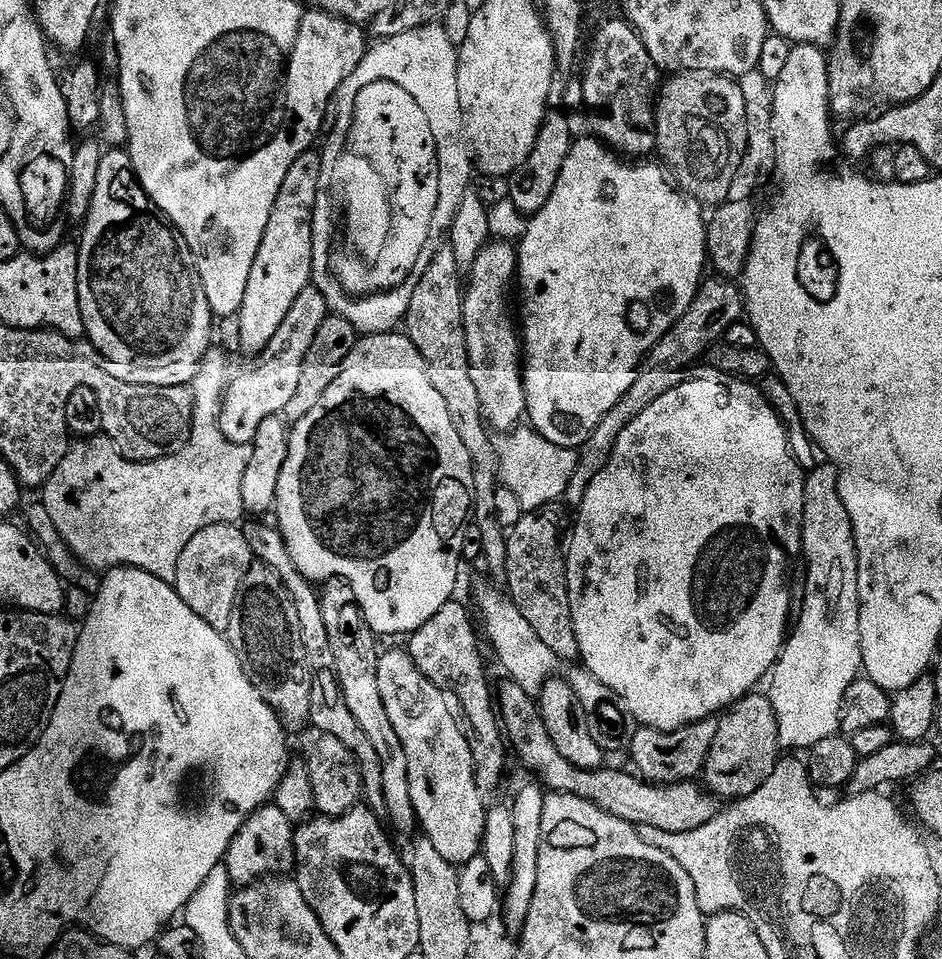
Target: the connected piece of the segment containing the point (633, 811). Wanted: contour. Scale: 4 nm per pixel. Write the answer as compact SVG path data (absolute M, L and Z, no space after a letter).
M505 679L503 683L504 685L500 689L497 687L494 692L494 704L498 709L502 736L507 747L516 751L521 766L526 771L533 772L537 776L533 777L545 789L579 796L615 819L640 830L653 828L656 834L685 836L688 832L694 832L703 824L709 824L711 820L716 819L718 809L712 805L713 799L699 787L696 789L696 784L692 782L657 787L638 778L631 780L624 772L597 770L591 774L578 774L577 769L567 764L562 754L558 754L558 746L554 746L554 738L550 738L550 730L546 730L546 722L542 722L537 701L513 680Z

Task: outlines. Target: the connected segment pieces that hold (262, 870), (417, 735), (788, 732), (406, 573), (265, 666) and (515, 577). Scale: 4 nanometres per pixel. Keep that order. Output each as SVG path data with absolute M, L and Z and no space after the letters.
M276 806L260 808L240 827L240 832L232 839L226 863L228 877L236 886L252 886L265 878L280 878L283 877L280 876L283 872L291 873L296 866L293 821L288 820L286 814Z
M400 650L400 652L385 651L381 655L378 662L378 691L382 693L386 714L390 714L390 723L394 726L394 734L398 734L398 742L402 742L402 750L406 754L410 798L414 802L416 818L423 835L434 844L435 850L438 850L446 862L455 866L470 863L475 856L481 855L482 852L486 803L484 804L485 797L476 785L472 745L449 697L422 675L411 656L404 650Z
M821 463L821 468L816 468L813 472L809 471L804 477L804 534L802 537L802 556L808 559L808 573L804 576L804 596L802 595L802 620L796 628L791 629L790 635L784 645L784 651L780 654L780 659L776 661L776 667L770 673L772 680L772 692L770 699L772 709L776 715L776 725L780 735L781 749L788 748L808 748L815 749L816 745L823 740L837 735L840 732L840 711L842 710L842 698L846 698L846 690L861 675L864 659L860 649L860 599L858 598L858 554L856 553L856 543L854 542L854 530L850 522L850 514L846 514L846 506L842 506L842 498L838 494L836 485L836 469L831 464Z
M399 331L379 332L373 336L364 336L357 339L354 350L346 358L344 367L340 369L340 373L336 375L330 382L330 386L322 394L322 398L318 398L318 406L314 406L314 410L310 410L310 414L306 414L306 418L295 421L294 427L291 429L288 438L288 457L285 460L285 465L282 466L281 476L278 478L276 502L274 507L274 515L276 514L280 535L283 536L286 546L290 550L290 554L296 563L296 569L303 576L307 576L313 582L319 580L332 580L337 576L345 585L350 586L350 591L354 597L355 603L359 604L361 612L367 614L366 619L372 631L377 637L384 636L404 636L403 638L411 637L413 632L417 632L422 625L430 622L430 618L434 618L434 614L438 614L438 610L442 610L442 606L446 606L453 599L452 596L456 592L456 583L460 580L460 555L464 552L464 523L469 523L472 511L472 487L474 486L474 478L472 477L472 459L466 448L466 442L462 442L462 434L458 434L458 426L456 418L448 405L448 398L445 396L443 389L437 383L435 376L432 374L432 369L428 367L426 361L422 358L422 354L414 346L414 342L409 340L407 335L401 334Z
M259 562L253 563L246 574L234 614L230 614L226 639L238 654L244 672L264 693L264 700L276 711L285 729L307 729L312 719L310 694L314 669L302 642L298 610L279 576Z
M526 514L507 533L506 591L518 606L522 618L530 622L530 630L550 646L557 661L580 660L578 642L570 614L566 548L560 544L560 528L548 514Z

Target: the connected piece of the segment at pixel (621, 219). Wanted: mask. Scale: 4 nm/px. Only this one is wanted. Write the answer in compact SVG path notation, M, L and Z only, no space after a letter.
M591 138L592 140L580 140L577 139L573 143L572 149L566 162L564 163L562 174L558 182L556 183L556 189L554 194L550 198L550 202L546 204L541 212L535 213L528 221L528 229L524 235L524 239L519 241L518 244L518 292L524 295L524 320L522 316L522 359L524 361L524 393L528 399L528 410L527 415L532 416L531 423L534 425L536 431L543 433L548 440L556 440L557 437L561 441L568 442L568 439L575 434L576 428L571 424L571 420L577 416L580 419L580 428L584 431L584 434L590 434L600 423L602 418L606 418L606 414L610 414L610 410L614 410L614 406L624 397L626 390L630 390L630 386L634 382L636 377L636 370L644 363L644 357L651 352L653 346L660 341L664 335L671 330L673 326L682 318L682 314L686 314L686 310L694 302L696 297L696 291L700 289L702 281L705 279L706 273L704 273L704 264L706 268L706 261L708 260L708 226L706 223L706 216L703 216L701 205L697 204L695 200L689 198L683 191L677 190L671 183L670 185L664 181L664 176L666 177L666 172L659 163L648 164L652 162L644 162L641 168L631 168L631 163L625 162L617 153L613 152L607 144L601 142L599 139Z

